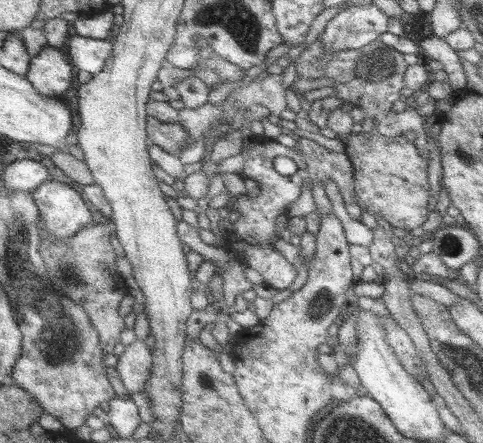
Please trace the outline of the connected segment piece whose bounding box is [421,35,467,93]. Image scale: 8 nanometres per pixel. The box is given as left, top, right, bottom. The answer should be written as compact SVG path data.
M436 35L424 38L421 48L426 60L438 60L445 66L452 86L456 92L463 93L466 90L466 72L457 50L446 39Z

